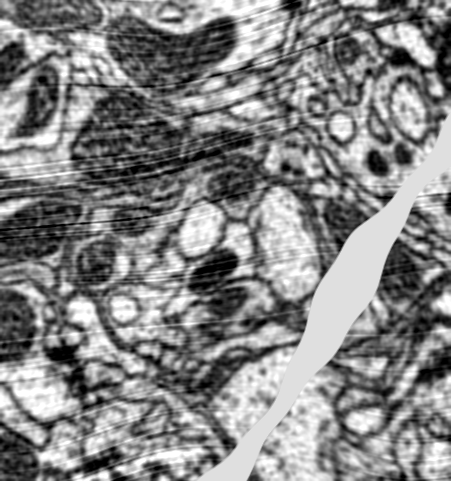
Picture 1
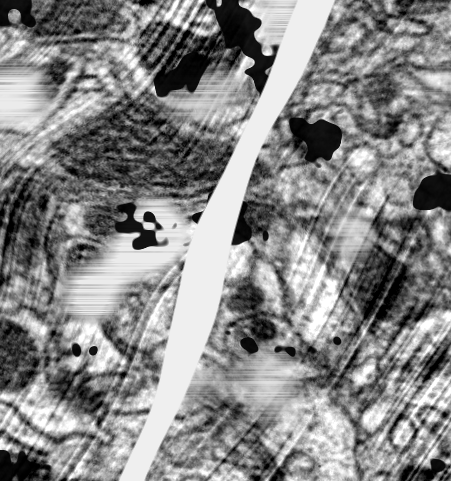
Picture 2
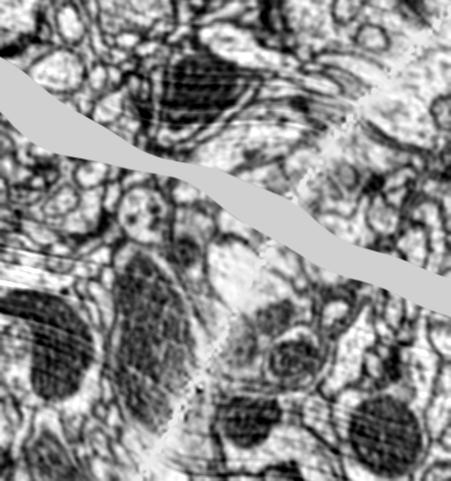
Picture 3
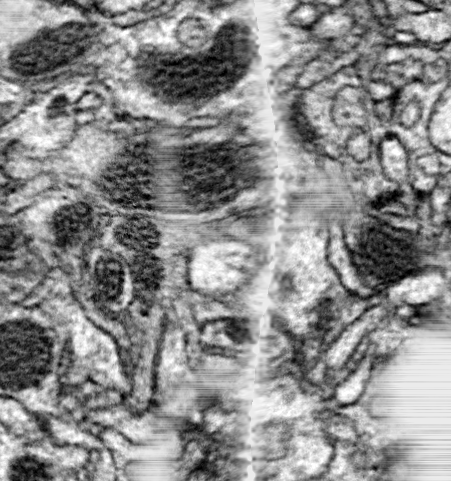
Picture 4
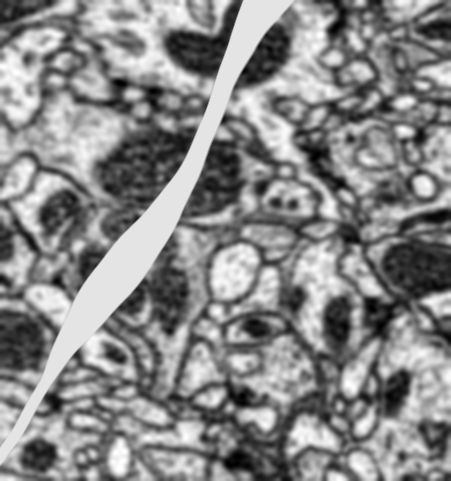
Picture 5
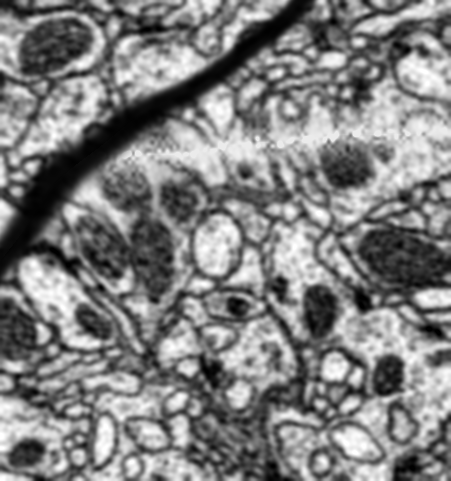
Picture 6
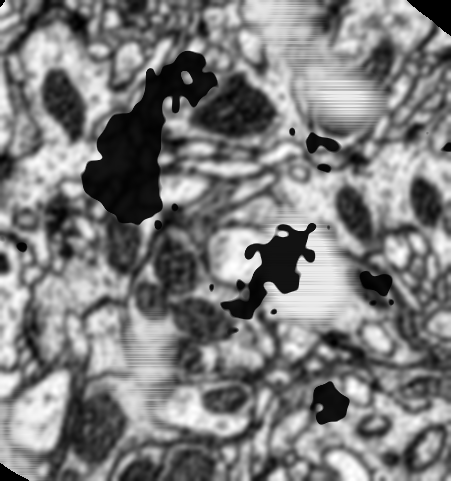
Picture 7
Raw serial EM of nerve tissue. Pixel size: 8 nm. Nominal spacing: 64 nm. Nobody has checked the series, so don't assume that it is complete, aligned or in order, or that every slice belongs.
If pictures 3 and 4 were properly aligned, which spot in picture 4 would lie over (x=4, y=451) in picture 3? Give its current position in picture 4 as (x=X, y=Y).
(x=97, y=4)

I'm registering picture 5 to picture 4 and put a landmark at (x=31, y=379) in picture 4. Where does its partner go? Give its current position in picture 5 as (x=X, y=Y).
(x=29, y=362)

